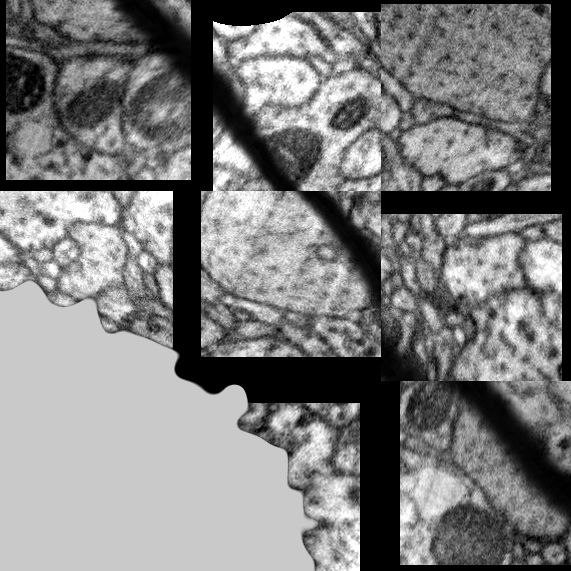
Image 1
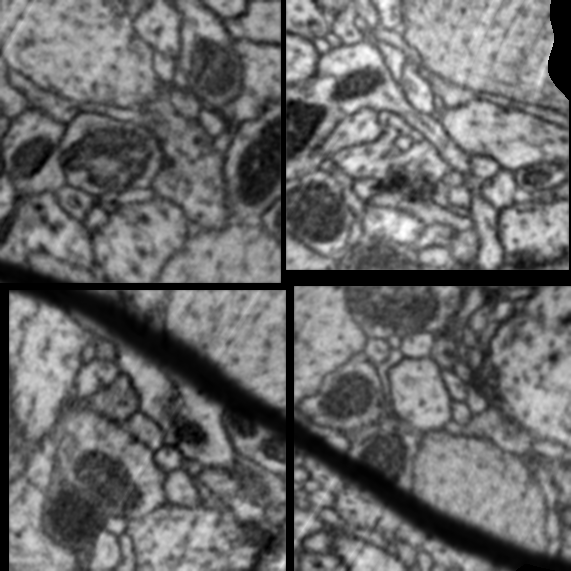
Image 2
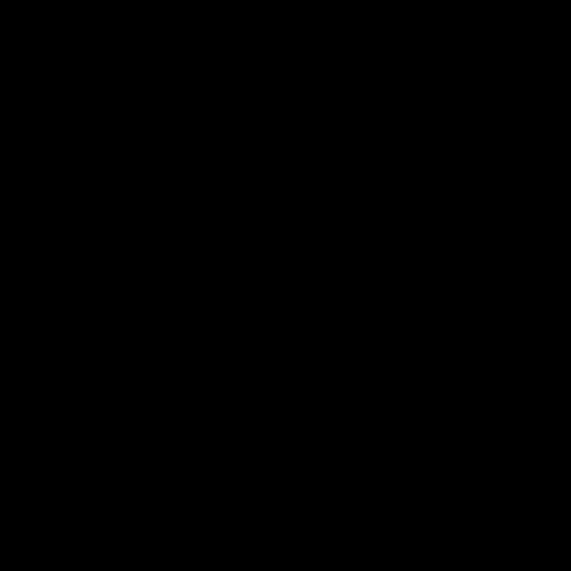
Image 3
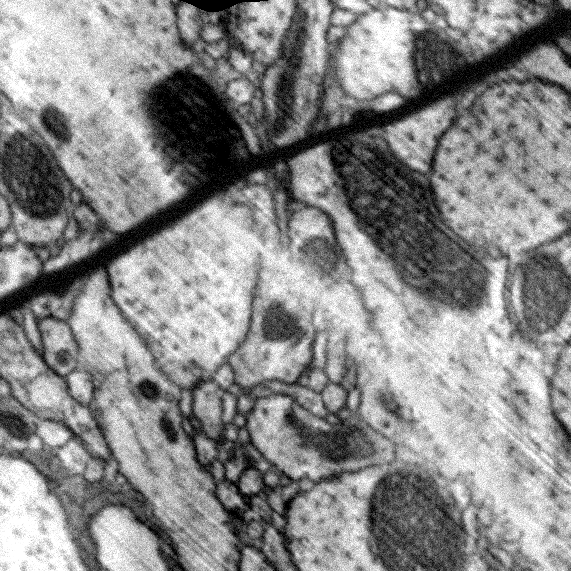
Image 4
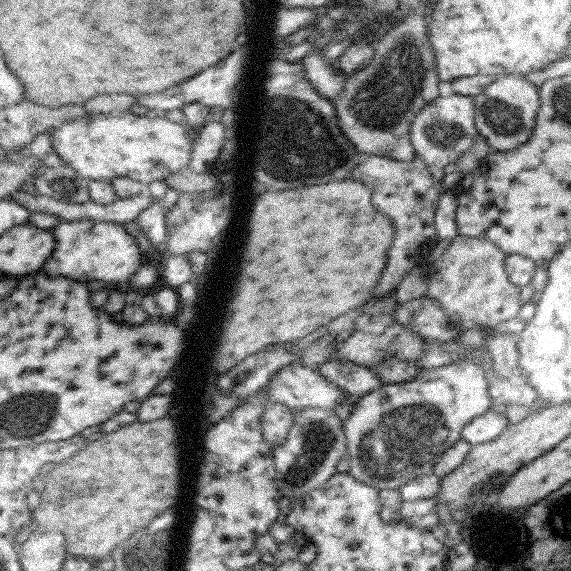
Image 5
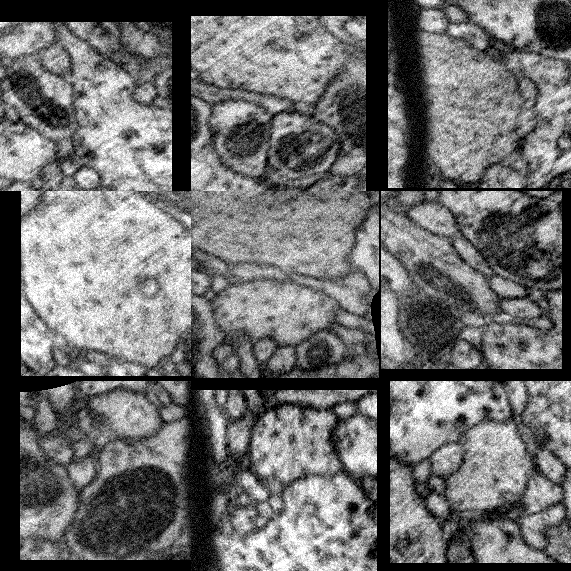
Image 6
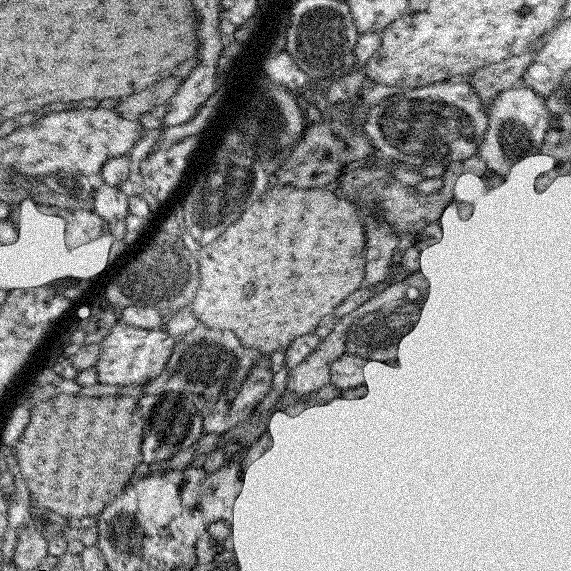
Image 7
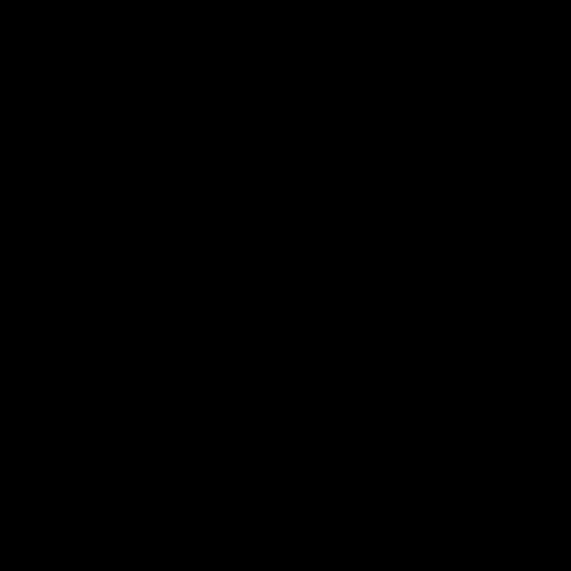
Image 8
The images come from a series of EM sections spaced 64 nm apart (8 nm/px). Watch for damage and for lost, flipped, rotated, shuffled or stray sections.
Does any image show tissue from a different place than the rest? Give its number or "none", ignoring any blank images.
4

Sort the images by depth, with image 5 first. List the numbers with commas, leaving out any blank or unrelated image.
5, 6, 1, 2, 7

